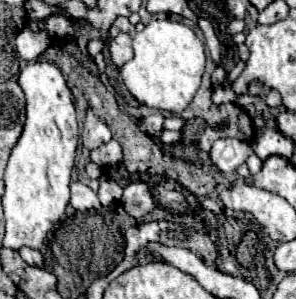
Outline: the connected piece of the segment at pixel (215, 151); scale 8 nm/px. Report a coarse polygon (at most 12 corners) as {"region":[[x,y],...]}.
{"region":[[234,138],[216,140],[210,158],[220,172],[232,172],[252,154]]}

